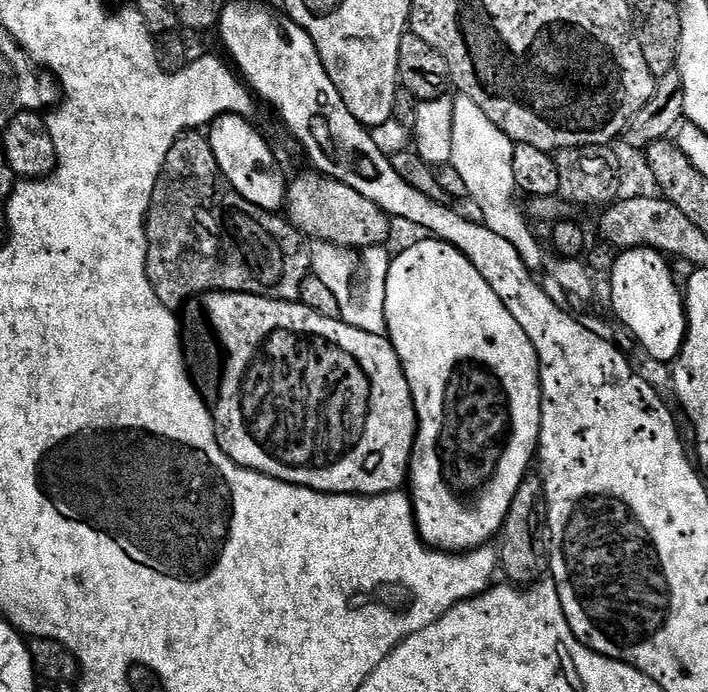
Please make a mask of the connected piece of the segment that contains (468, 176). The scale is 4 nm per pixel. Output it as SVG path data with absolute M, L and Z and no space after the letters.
M457 95L454 101L450 167L458 170L462 182L466 182L468 200L476 203L482 223L494 230L494 234L510 242L510 246L518 250L522 262L533 274L539 273L539 268L544 268L546 264L544 248L539 238L532 233L533 225L529 217L522 211L521 205L520 208L516 205L518 189L514 182L514 141L505 132L498 130L498 126L494 126L494 122L490 122L490 118L486 118L486 114L482 114L482 110L470 102L470 98Z

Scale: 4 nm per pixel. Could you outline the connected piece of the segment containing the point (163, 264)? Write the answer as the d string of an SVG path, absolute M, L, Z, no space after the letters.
M203 131L185 132L180 139L174 142L170 154L166 154L166 162L162 166L162 174L154 186L154 194L150 202L148 219L144 225L148 235L148 253L146 254L146 274L150 278L150 286L154 286L154 294L162 306L173 310L180 310L187 300L195 301L206 292L245 292L255 296L265 296L271 300L301 299L300 287L303 280L310 275L310 252L299 232L288 223L283 215L263 212L258 206L246 202L228 184L228 179L222 174L218 162L214 158L214 150L210 150L210 142Z

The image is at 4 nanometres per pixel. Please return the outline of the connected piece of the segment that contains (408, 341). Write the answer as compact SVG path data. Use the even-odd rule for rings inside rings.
M423 238L417 244L412 244L409 248L404 248L400 253L391 257L388 266L388 277L386 278L386 318L388 319L387 335L392 341L392 348L398 354L400 364L404 367L404 376L408 380L408 385L412 391L412 404L416 408L416 443L412 445L412 463L410 465L410 488L412 484L412 492L410 491L410 499L412 502L412 511L416 514L416 529L420 532L420 537L424 539L425 544L430 548L437 549L441 552L451 552L453 554L467 554L474 548L483 548L489 542L495 541L500 535L500 527L504 524L506 514L510 510L510 504L514 502L514 494L518 494L518 486L522 486L526 477L529 475L528 467L534 464L534 457L537 455L540 446L540 419L542 418L543 399L540 394L540 355L536 352L536 348L532 345L531 338L526 334L526 330L522 330L522 326L518 326L518 322L514 318L514 314L510 314L510 310L502 302L502 298L498 298L498 294L494 294L494 290L486 282L486 278L482 278L482 274L478 274L478 270L459 252L454 246L444 243L443 240L435 238Z

